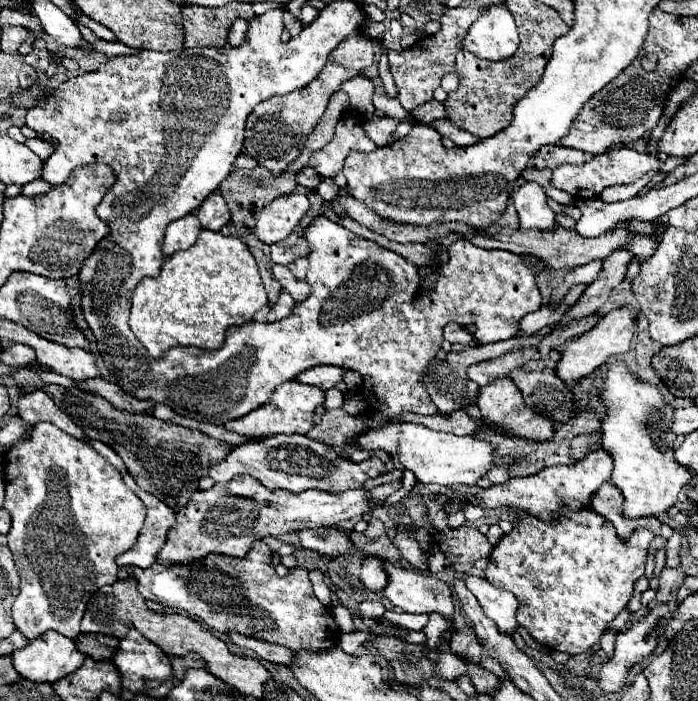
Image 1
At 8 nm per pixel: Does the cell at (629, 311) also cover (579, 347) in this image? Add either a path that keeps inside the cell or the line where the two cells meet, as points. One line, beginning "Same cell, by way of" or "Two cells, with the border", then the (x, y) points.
Same cell, by way of (609, 338)

